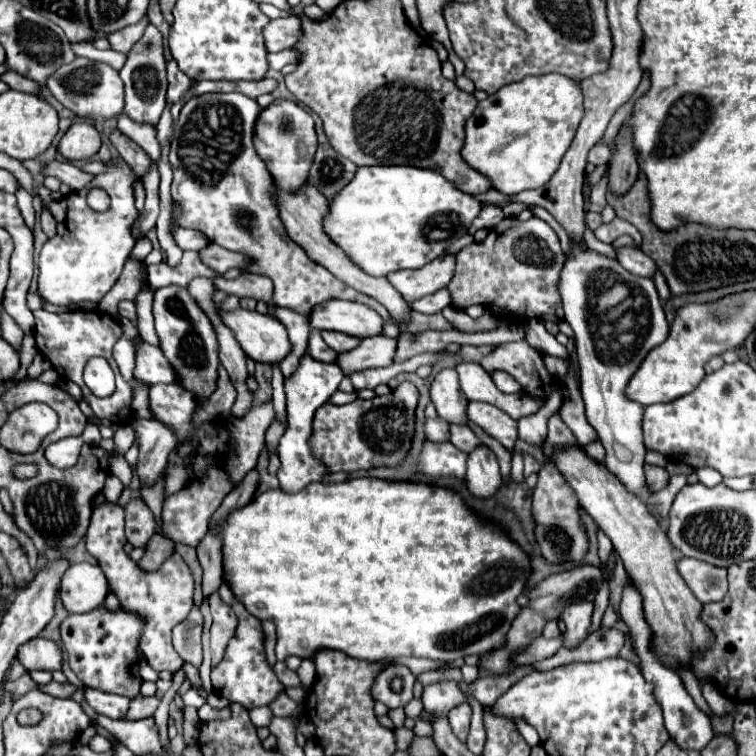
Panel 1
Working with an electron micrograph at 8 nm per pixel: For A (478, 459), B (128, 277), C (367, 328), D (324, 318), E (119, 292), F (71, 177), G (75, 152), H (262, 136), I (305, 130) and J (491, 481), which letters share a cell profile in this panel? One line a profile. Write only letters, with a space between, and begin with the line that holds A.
A J
B E
C D
F
G
H I

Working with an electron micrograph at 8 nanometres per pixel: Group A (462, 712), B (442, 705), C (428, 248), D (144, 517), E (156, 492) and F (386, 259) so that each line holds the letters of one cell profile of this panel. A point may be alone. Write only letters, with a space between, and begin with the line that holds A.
A
B
C F
D
E

